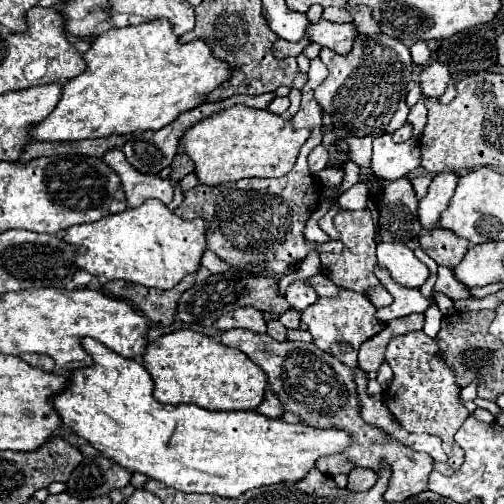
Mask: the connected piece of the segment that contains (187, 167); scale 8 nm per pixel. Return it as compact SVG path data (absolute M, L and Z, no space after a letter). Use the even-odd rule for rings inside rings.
M181 150L175 158L173 158L173 164L171 164L171 182L177 184L183 176L187 176L189 172L193 172L193 162L189 160L189 156L185 156L185 152Z

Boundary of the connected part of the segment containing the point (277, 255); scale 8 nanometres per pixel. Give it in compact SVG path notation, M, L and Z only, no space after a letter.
M321 58L311 60L309 68L309 80L303 88L303 100L301 110L293 116L295 126L311 126L311 138L301 148L301 154L297 158L297 164L293 170L281 178L261 178L261 180L239 180L219 186L205 186L199 184L185 192L183 204L175 210L177 216L185 220L193 218L205 218L209 222L207 228L207 248L213 250L219 258L223 258L227 264L235 268L237 274L249 272L251 266L263 264L265 270L263 276L273 276L279 272L285 272L291 264L301 262L311 248L317 248L319 252L337 252L343 248L341 242L327 242L327 244L309 244L303 238L303 228L311 212L319 204L321 186L317 180L309 174L307 168L307 156L309 152L321 144L321 108L313 96L315 88L327 78L327 68L321 62Z

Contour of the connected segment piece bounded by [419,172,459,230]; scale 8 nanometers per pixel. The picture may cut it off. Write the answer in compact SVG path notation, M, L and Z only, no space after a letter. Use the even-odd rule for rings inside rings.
M441 172L433 178L429 186L429 194L419 200L419 220L425 230L439 222L439 214L447 208L449 200L455 194L459 176L455 172Z

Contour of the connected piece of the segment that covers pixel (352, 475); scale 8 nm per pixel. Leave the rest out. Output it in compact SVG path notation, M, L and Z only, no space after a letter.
M355 468L349 472L349 484L347 488L353 492L365 492L377 482L377 472L369 468Z

